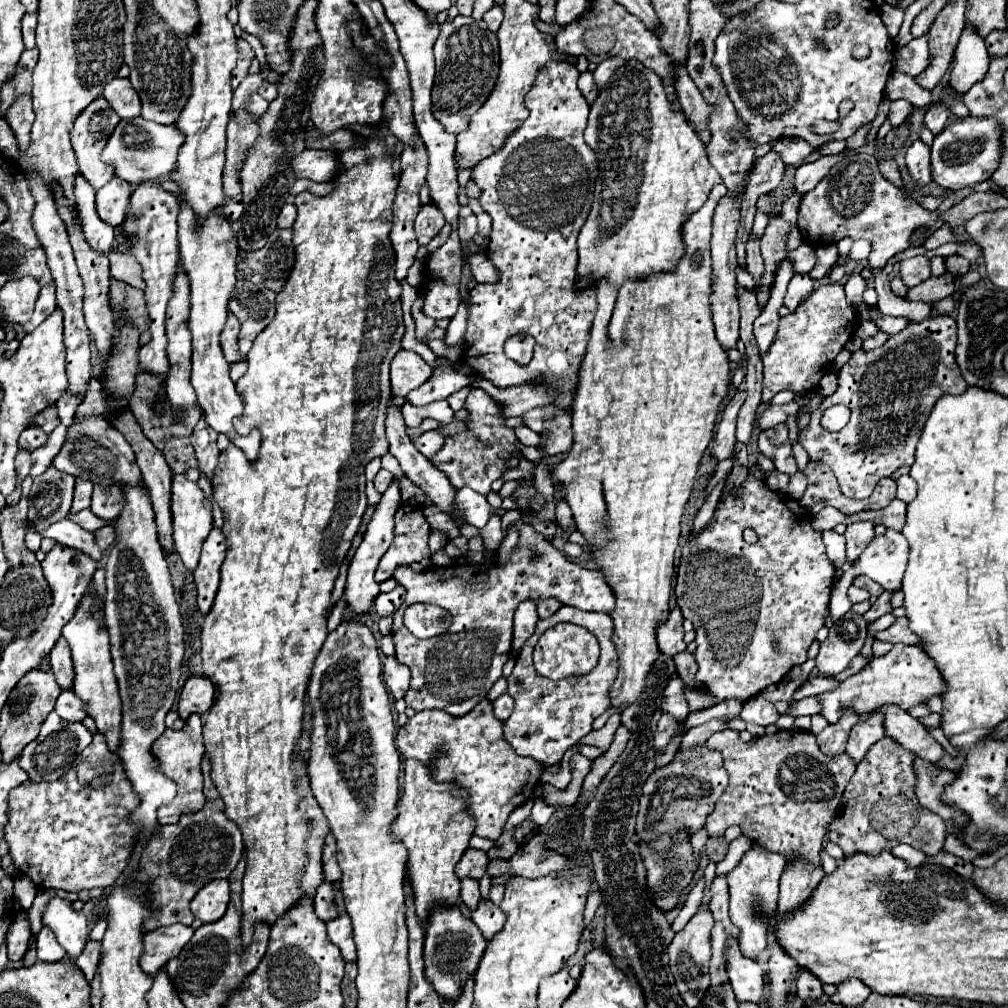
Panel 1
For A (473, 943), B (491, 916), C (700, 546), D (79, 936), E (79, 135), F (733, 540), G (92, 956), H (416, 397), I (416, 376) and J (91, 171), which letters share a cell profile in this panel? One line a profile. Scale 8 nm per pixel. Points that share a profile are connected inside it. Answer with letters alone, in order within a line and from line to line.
A
B
C F
D
E J
G
H
I

